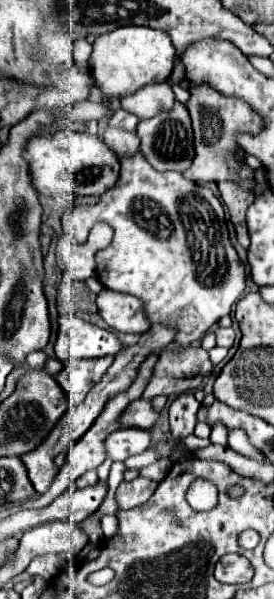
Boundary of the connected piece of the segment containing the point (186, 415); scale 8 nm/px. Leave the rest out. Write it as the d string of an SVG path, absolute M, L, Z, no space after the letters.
M185 392L177 400L173 400L169 408L169 424L171 432L177 438L183 438L193 432L197 422L197 412L199 402L194 396L194 392Z

